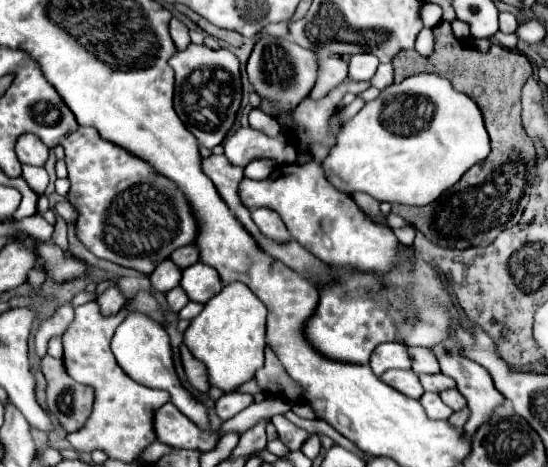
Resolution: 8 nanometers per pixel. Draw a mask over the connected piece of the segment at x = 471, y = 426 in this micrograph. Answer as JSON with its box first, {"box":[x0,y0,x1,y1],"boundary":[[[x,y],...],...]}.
{"box":[438,354,506,434],"boundary":[[[438,354],[438,362],[442,372],[456,380],[460,394],[468,400],[472,414],[464,426],[464,432],[474,434],[486,420],[492,418],[506,398],[496,390],[490,374],[476,362],[454,354]]]}

